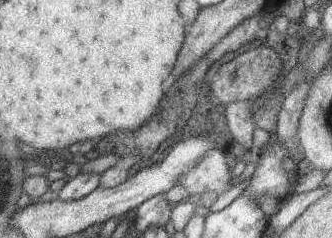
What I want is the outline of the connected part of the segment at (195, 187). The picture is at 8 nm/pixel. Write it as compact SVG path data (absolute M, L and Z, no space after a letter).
M215 148L207 152L207 155L192 166L180 178L178 185L187 189L189 195L201 195L206 191L213 191L218 195L227 193L237 183L230 177L231 171L227 166L225 149Z

